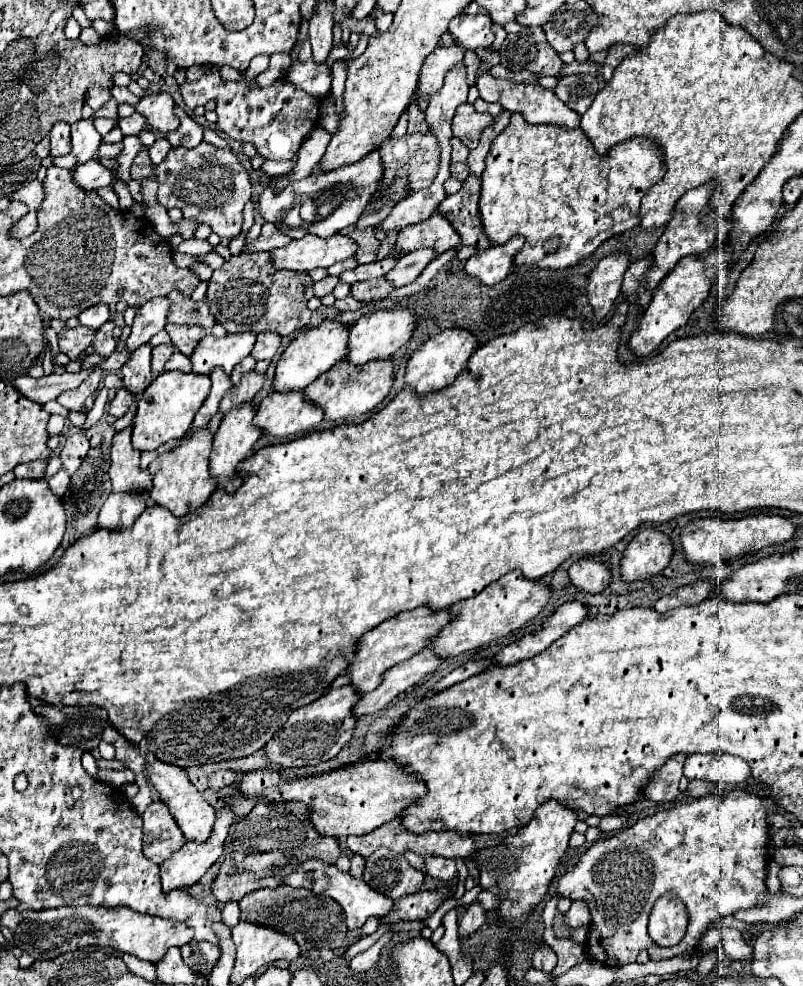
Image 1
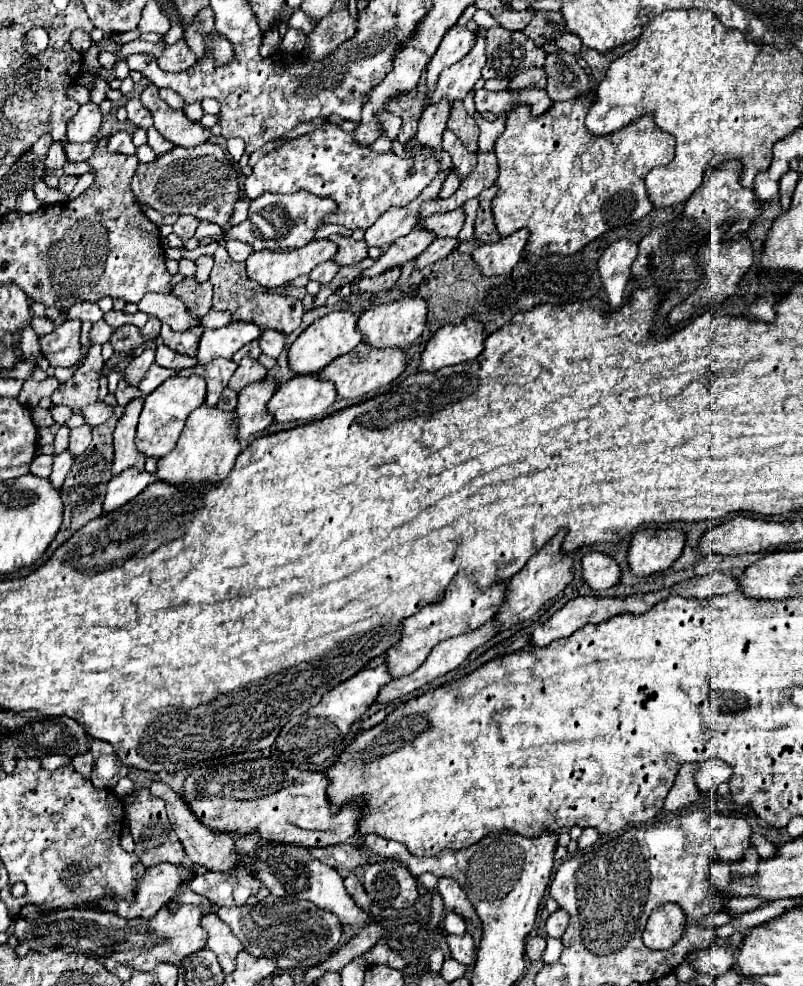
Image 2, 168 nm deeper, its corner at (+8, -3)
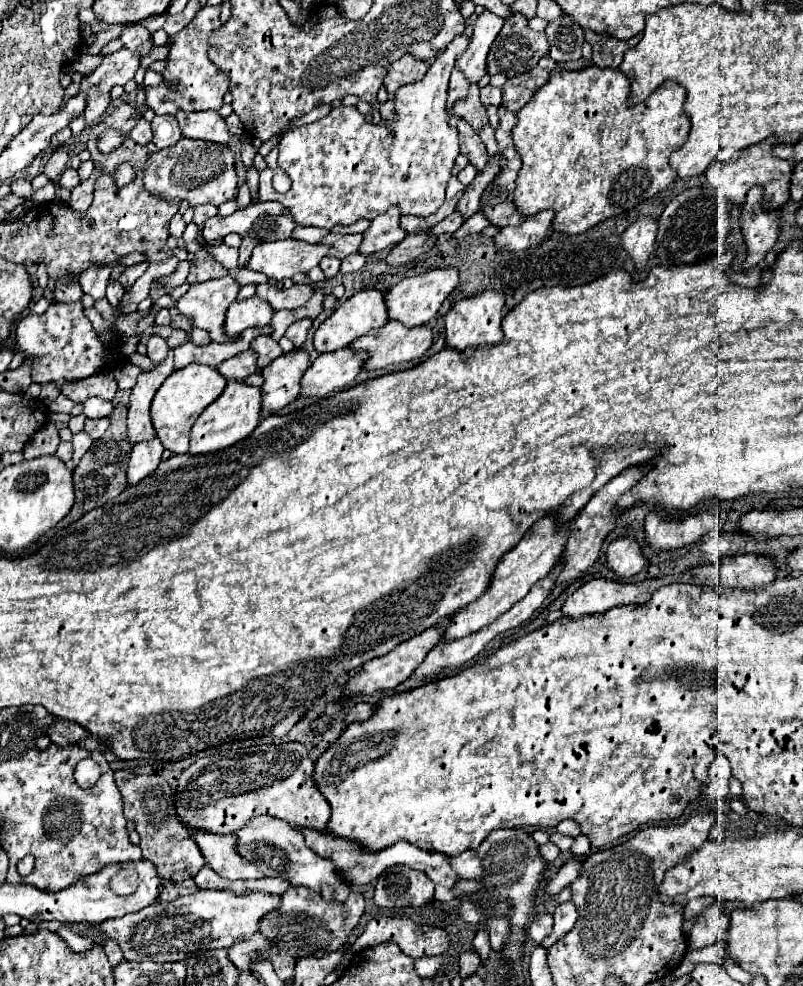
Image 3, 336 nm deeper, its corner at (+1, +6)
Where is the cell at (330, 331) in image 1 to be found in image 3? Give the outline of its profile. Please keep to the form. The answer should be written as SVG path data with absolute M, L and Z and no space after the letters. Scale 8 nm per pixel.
M377 289L357 291L339 309L335 309L333 315L327 317L325 323L315 331L315 349L319 353L337 351L341 347L347 347L353 339L367 335L371 329L383 327L387 321L389 321L389 315L387 315L387 305L385 305L385 293L381 293Z

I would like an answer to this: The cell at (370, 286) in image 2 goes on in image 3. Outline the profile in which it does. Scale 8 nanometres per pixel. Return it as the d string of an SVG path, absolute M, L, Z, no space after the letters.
M415 233L415 235L407 235L399 245L395 245L391 249L391 253L387 255L387 263L391 267L397 267L397 265L405 265L409 261L413 261L415 257L419 257L421 253L429 251L433 245L435 245L437 237L435 235L429 235L429 233Z

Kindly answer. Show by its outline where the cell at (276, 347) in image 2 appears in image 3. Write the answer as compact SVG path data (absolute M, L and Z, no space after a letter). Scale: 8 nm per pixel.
M299 319L299 321L295 321L295 323L289 325L285 337L291 339L295 347L301 347L305 343L311 327L313 327L313 319Z

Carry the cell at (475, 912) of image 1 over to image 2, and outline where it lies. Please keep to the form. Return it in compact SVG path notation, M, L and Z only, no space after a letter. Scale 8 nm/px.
M464 932L462 936L448 934L446 940L448 940L448 948L450 948L452 958L456 958L464 966L474 964L474 938L468 932Z

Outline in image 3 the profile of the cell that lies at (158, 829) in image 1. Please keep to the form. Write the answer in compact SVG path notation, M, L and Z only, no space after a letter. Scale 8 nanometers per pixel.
M115 769L115 785L123 797L123 815L127 821L135 823L135 831L141 837L143 859L155 863L157 875L161 881L183 883L197 875L197 871L205 865L205 859L191 839L189 831L179 823L175 815L173 789L159 775L135 775L125 769Z

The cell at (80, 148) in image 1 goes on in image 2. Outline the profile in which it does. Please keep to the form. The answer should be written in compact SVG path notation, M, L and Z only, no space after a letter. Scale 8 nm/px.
M92 102L80 106L80 110L76 112L76 116L68 122L68 132L66 132L66 140L68 142L88 142L96 136L98 128L102 124L102 114L100 108Z

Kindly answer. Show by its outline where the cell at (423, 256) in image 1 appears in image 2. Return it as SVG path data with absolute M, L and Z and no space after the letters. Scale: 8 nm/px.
M440 238L440 240L434 240L418 258L414 258L414 270L420 270L424 266L430 266L430 264L442 260L456 246L458 246L458 240L456 238Z

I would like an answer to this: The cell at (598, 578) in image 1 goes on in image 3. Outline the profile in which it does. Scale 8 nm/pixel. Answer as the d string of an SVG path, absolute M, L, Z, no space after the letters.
M621 537L609 543L607 563L619 577L633 577L647 567L647 557L633 537Z

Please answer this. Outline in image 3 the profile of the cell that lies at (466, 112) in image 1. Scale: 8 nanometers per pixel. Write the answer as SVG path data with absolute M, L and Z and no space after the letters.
M473 85L467 93L465 99L459 99L453 107L451 113L467 119L467 123L479 131L483 129L483 125L487 125L487 113L485 113L485 105L479 101L479 87Z

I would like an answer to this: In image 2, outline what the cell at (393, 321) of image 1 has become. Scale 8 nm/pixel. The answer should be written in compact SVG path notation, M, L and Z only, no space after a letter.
M402 298L390 304L372 306L370 310L362 312L356 328L362 334L364 344L368 344L370 348L406 348L422 334L426 324L426 312L428 310L422 298Z

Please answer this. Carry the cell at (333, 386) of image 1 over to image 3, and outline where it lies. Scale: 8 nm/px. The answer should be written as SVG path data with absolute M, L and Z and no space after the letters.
M389 321L387 325L373 329L369 335L363 335L355 339L349 347L351 349L365 349L369 353L369 361L365 363L363 369L387 369L387 367L397 367L405 365L411 361L419 361L427 349L433 345L433 331L429 325L419 325L419 327L405 327L399 321Z

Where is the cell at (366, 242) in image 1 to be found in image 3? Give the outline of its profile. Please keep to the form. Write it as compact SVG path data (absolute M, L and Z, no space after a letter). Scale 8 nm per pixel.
M329 233L321 243L331 245L327 255L337 257L337 259L345 259L347 255L351 255L359 249L361 235L333 235L333 233Z

